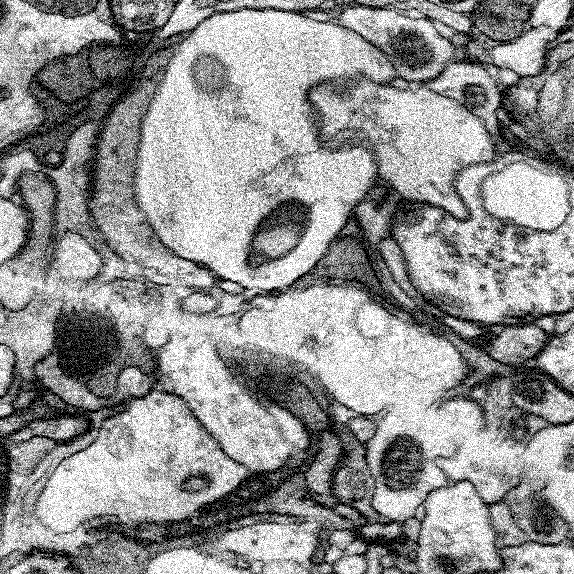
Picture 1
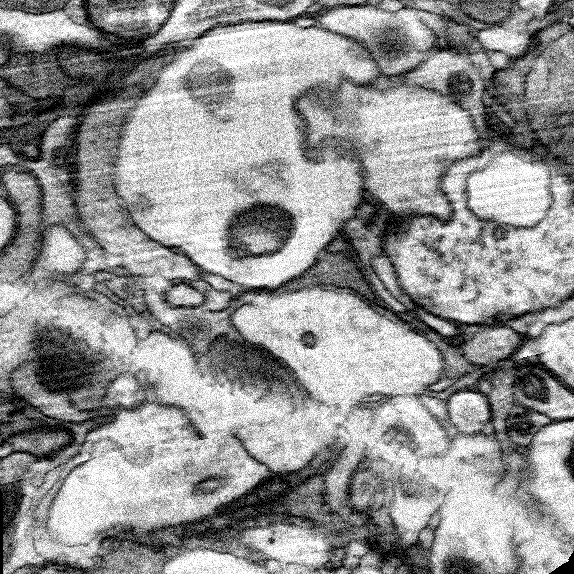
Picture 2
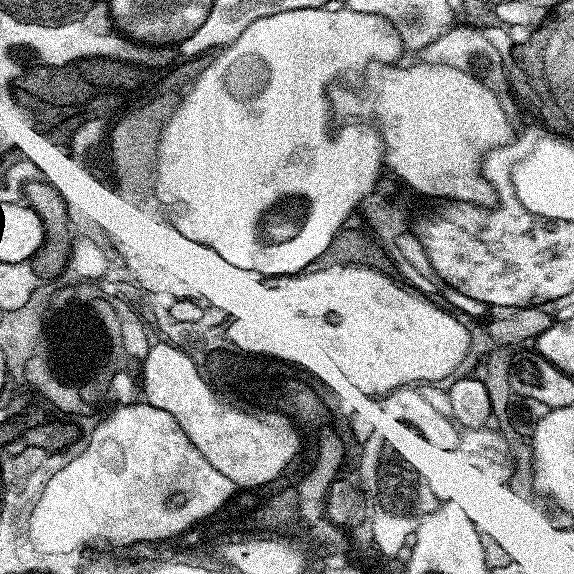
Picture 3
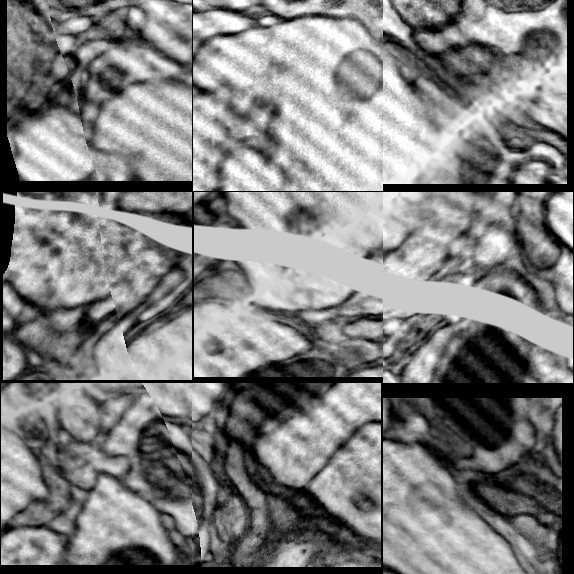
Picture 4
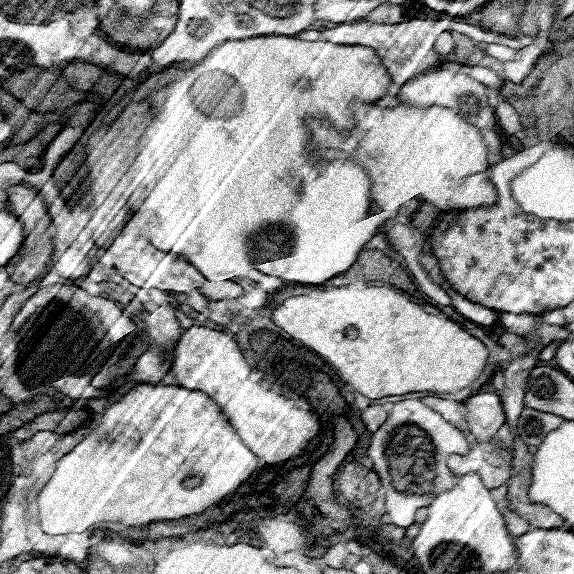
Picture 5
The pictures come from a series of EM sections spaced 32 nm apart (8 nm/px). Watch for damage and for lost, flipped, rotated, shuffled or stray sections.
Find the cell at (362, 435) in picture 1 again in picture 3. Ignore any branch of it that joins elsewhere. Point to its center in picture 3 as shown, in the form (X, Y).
(363, 424)

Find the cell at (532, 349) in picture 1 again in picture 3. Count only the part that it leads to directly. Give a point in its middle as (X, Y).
(529, 323)

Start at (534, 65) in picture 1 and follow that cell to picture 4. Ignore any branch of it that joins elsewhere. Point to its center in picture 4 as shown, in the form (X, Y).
(81, 24)

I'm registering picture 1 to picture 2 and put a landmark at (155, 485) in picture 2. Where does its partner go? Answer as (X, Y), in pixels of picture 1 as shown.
(139, 481)

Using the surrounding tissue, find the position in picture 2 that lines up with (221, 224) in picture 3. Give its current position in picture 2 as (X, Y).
(189, 224)

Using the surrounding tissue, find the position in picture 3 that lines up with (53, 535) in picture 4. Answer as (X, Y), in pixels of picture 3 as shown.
(507, 569)

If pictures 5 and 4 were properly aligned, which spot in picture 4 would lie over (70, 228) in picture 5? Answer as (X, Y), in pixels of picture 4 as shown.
(495, 210)

